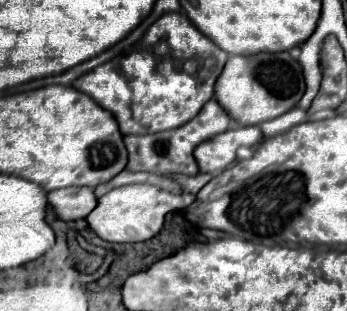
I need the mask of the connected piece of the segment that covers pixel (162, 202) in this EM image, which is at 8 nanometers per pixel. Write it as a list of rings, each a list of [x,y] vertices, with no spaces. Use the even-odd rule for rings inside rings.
[[[130,184],[130,186],[122,186],[104,194],[98,200],[96,208],[86,216],[86,222],[106,242],[144,242],[160,232],[164,224],[164,216],[170,210],[188,208],[190,202],[194,200],[196,196],[186,194],[186,192],[170,194],[150,184]]]

